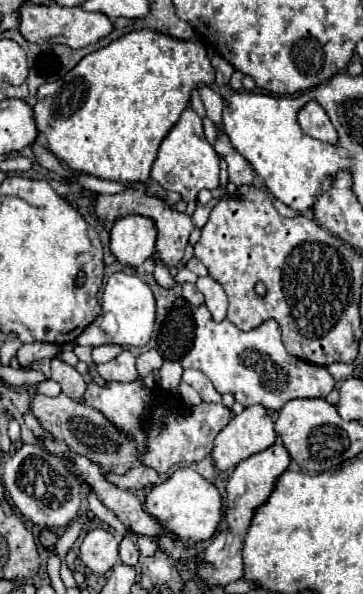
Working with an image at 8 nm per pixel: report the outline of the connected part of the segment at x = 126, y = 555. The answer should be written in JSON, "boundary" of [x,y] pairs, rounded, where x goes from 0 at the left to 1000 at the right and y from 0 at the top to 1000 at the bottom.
{"boundary":[[[342,902],[342,909],[331,912],[331,943],[347,946],[353,953],[369,953],[386,939],[386,929],[380,929],[380,919],[369,916],[364,902]]]}

